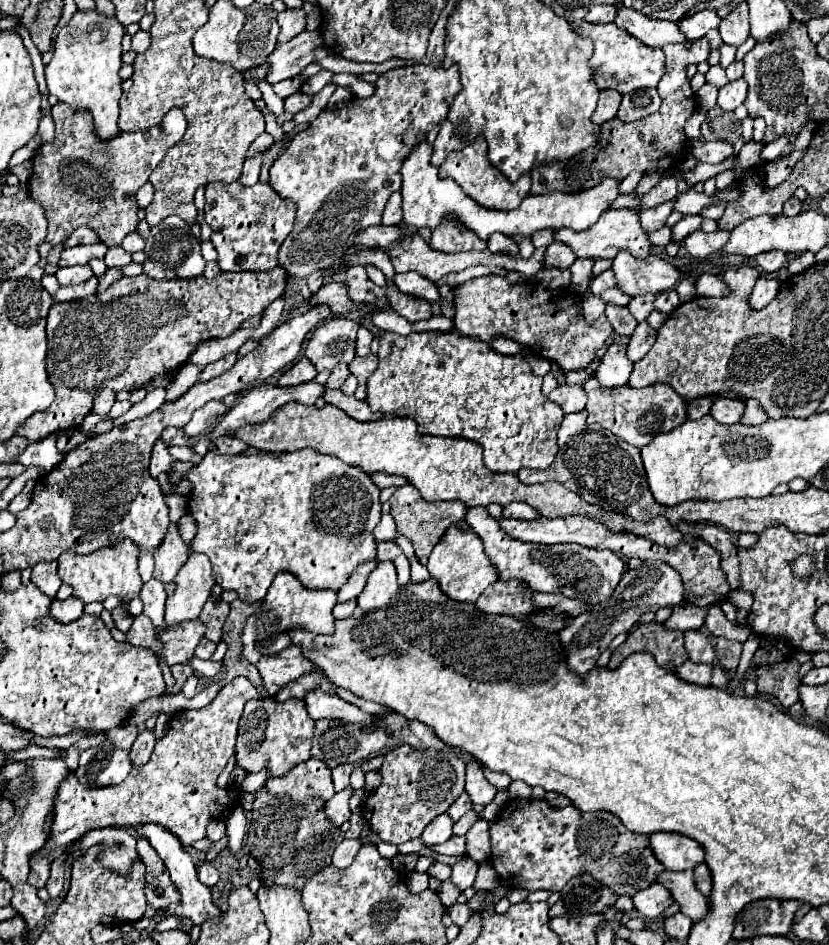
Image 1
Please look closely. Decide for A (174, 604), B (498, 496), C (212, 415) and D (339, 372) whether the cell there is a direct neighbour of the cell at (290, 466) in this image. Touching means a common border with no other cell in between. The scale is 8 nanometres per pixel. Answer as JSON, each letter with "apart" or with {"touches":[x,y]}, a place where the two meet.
{"A":{"touches":[210,563]},"B":{"touches":[331,456]},"C":"apart","D":"apart"}

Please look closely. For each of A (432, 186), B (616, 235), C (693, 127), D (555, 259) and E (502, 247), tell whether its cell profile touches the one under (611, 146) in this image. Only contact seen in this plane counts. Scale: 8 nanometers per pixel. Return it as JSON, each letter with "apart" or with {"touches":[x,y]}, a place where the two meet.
{"A":{"touches":[576,192]},"B":"apart","C":{"touches":[686,122]},"D":"apart","E":"apart"}

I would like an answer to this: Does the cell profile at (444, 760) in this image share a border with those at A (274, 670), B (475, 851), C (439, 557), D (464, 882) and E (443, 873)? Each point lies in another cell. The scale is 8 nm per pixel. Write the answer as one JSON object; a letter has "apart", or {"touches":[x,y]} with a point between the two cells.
{"A":"apart","B":"apart","C":"apart","D":"apart","E":"apart"}

